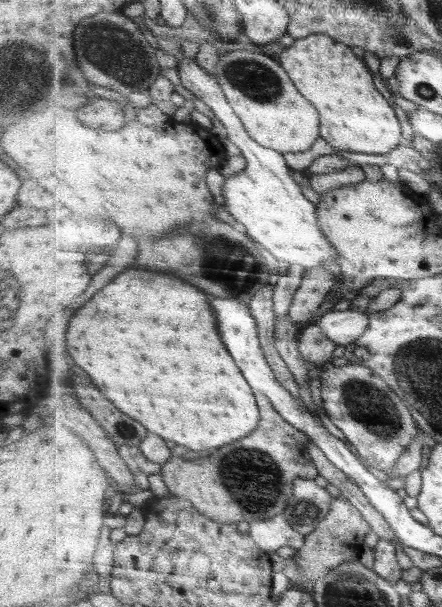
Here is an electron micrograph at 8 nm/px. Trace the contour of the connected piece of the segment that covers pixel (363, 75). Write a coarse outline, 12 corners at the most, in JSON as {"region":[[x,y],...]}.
{"region":[[312,34],[278,59],[340,150],[387,154],[401,120],[353,48]]}

